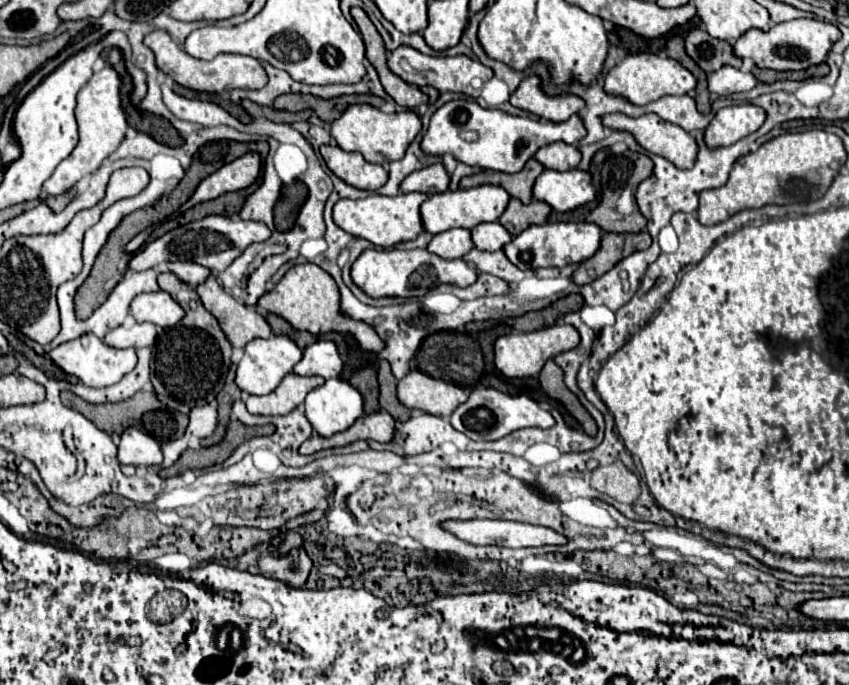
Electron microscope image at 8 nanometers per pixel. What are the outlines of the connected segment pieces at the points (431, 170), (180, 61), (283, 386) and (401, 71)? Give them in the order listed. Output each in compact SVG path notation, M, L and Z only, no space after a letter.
M433 164L423 170L411 172L401 182L401 192L423 192L423 194L443 194L449 186L449 174L445 172L443 164Z
M153 30L145 36L145 46L153 50L155 54L155 64L161 72L171 76L177 84L197 90L197 92L211 92L211 94L223 94L235 88L247 88L247 90L259 90L267 84L267 74L261 66L259 60L251 56L241 56L241 54L219 54L213 60L197 60L189 56L165 30Z
M287 374L281 384L265 396L247 396L245 404L251 414L261 414L261 416L285 416L291 410L295 410L305 396L323 386L325 380L319 376L297 376L297 374Z
M399 46L397 50L393 50L387 60L387 66L393 74L401 76L407 84L413 84L419 88L433 86L439 92L463 92L473 98L481 96L482 80L489 80L493 76L493 70L483 66L479 60L471 60L467 56L425 56L409 46Z

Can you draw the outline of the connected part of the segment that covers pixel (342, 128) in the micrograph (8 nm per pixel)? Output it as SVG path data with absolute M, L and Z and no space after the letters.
M369 104L349 106L337 120L331 122L331 136L335 138L341 150L359 152L363 158L367 158L367 162L375 162L375 164L385 164L403 158L407 146L413 142L419 130L421 130L421 120L413 110L385 114Z

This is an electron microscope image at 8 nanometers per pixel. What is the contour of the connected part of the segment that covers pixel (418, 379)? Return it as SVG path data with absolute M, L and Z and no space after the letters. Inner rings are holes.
M413 370L399 380L397 396L407 408L435 416L449 416L461 402L467 400L467 394L461 386L435 380L419 370Z

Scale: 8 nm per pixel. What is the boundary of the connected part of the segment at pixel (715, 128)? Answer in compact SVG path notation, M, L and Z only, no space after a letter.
M739 104L721 108L717 116L705 128L707 148L731 146L737 140L749 136L765 122L765 112L753 104Z

